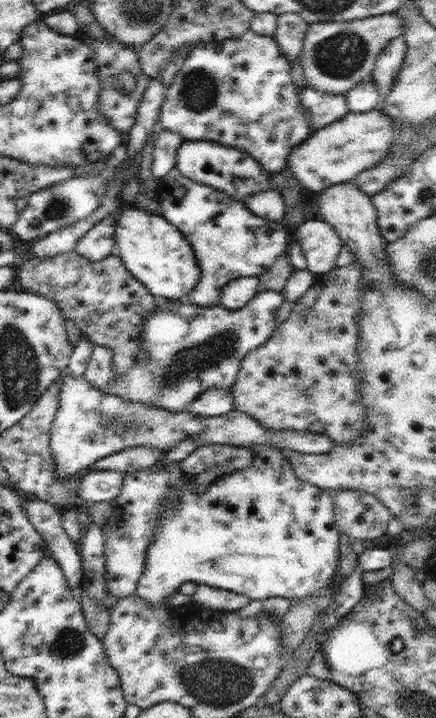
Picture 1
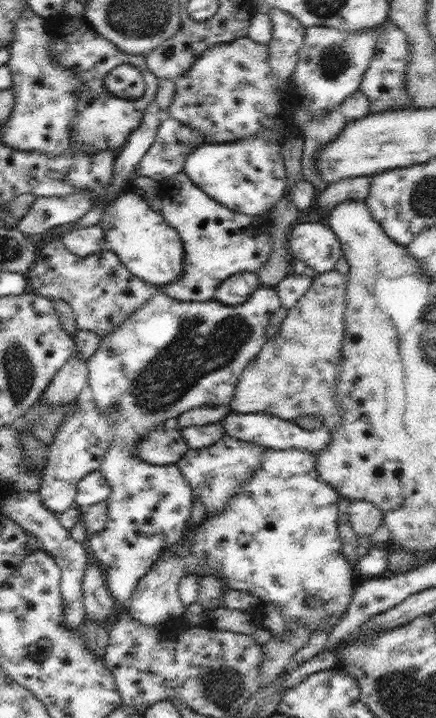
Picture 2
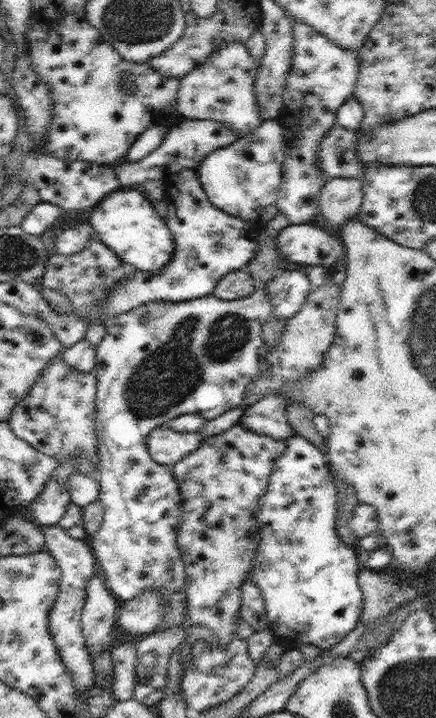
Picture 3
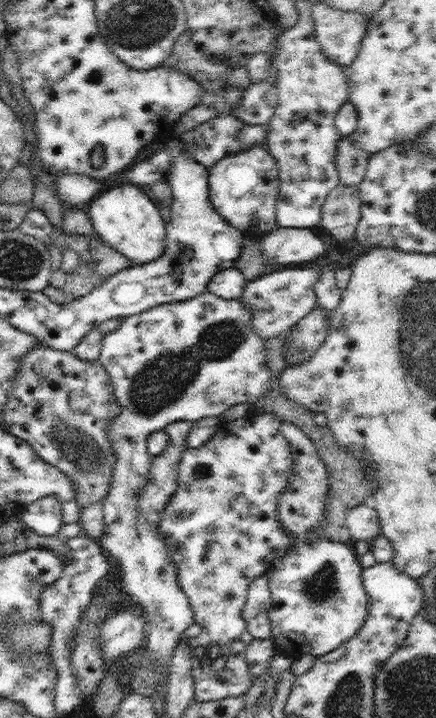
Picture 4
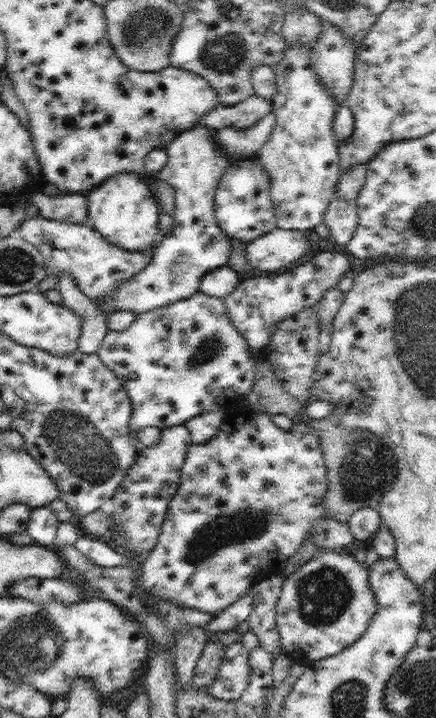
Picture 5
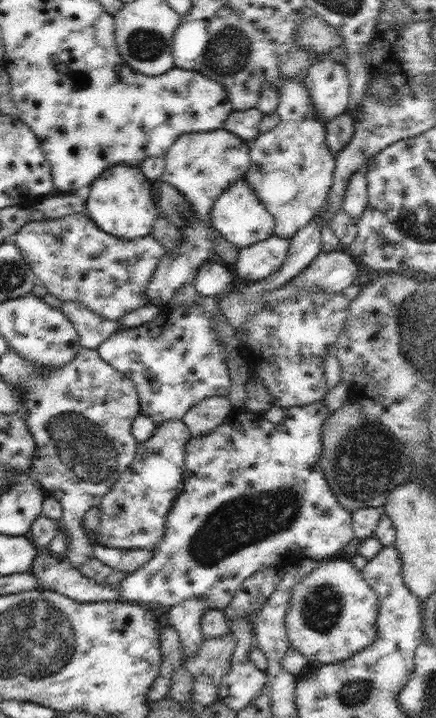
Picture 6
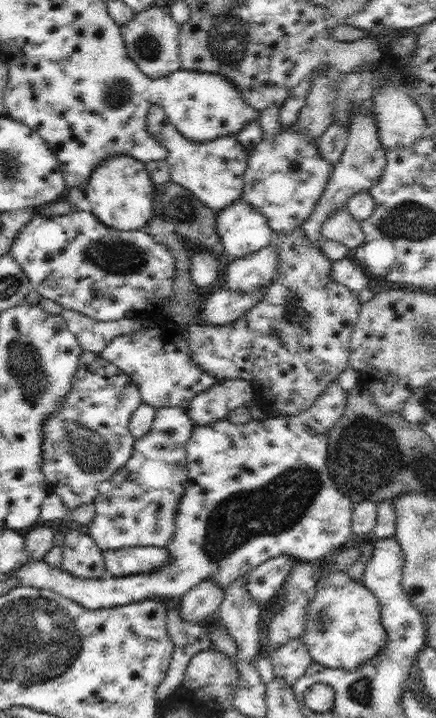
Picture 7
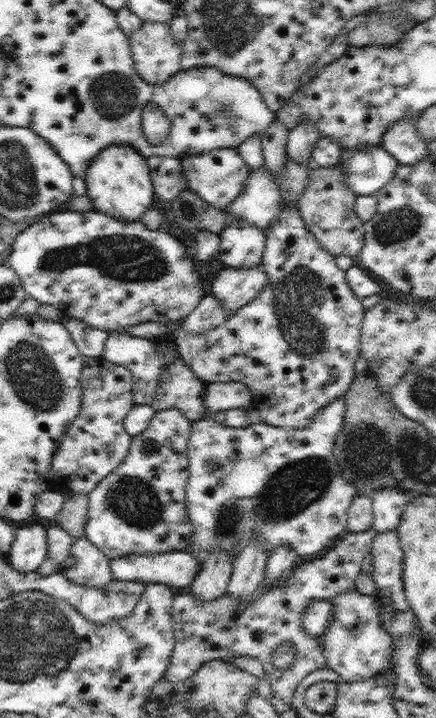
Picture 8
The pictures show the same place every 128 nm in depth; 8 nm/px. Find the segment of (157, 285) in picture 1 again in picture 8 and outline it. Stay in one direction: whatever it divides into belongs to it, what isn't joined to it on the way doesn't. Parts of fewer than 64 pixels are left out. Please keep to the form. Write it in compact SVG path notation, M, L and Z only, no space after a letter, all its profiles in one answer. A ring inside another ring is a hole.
M112 144L104 148L94 157L84 178L87 196L94 206L93 210L108 214L122 222L140 221L156 198L146 158L126 144Z

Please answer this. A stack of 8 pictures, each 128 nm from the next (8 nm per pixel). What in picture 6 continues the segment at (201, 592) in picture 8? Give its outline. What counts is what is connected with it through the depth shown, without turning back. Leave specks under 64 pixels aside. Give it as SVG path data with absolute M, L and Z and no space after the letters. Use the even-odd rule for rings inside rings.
M192 598L169 607L168 625L178 632L182 649L186 650L186 659L192 658L205 640L201 622L208 609L210 604L202 598Z

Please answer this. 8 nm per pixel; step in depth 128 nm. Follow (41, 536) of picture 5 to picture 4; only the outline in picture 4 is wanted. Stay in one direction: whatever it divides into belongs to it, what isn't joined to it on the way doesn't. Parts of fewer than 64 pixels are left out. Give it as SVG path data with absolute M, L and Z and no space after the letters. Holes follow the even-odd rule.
M44 496L25 507L22 521L38 535L58 535L64 523L62 503L57 496Z

